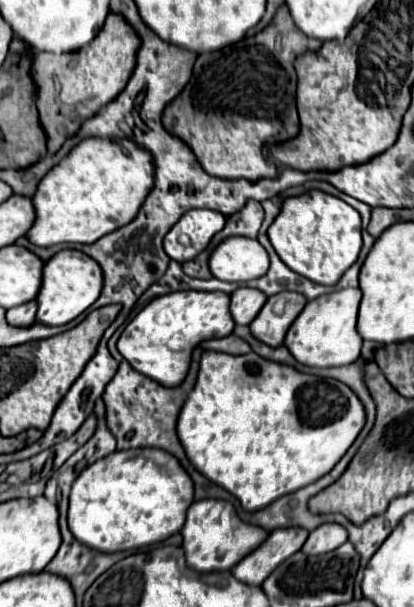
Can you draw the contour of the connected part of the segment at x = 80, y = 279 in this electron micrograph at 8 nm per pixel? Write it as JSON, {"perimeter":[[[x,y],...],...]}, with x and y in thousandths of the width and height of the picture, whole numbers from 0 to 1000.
{"perimeter":[[[155,410],[155,414],[135,417],[106,437],[101,473],[87,489],[87,496],[92,496],[87,526],[106,535],[155,535],[155,532],[184,526],[242,489],[246,470],[251,470],[246,443],[237,440],[237,433],[227,427],[208,423],[198,414],[184,414],[184,410]]]}

